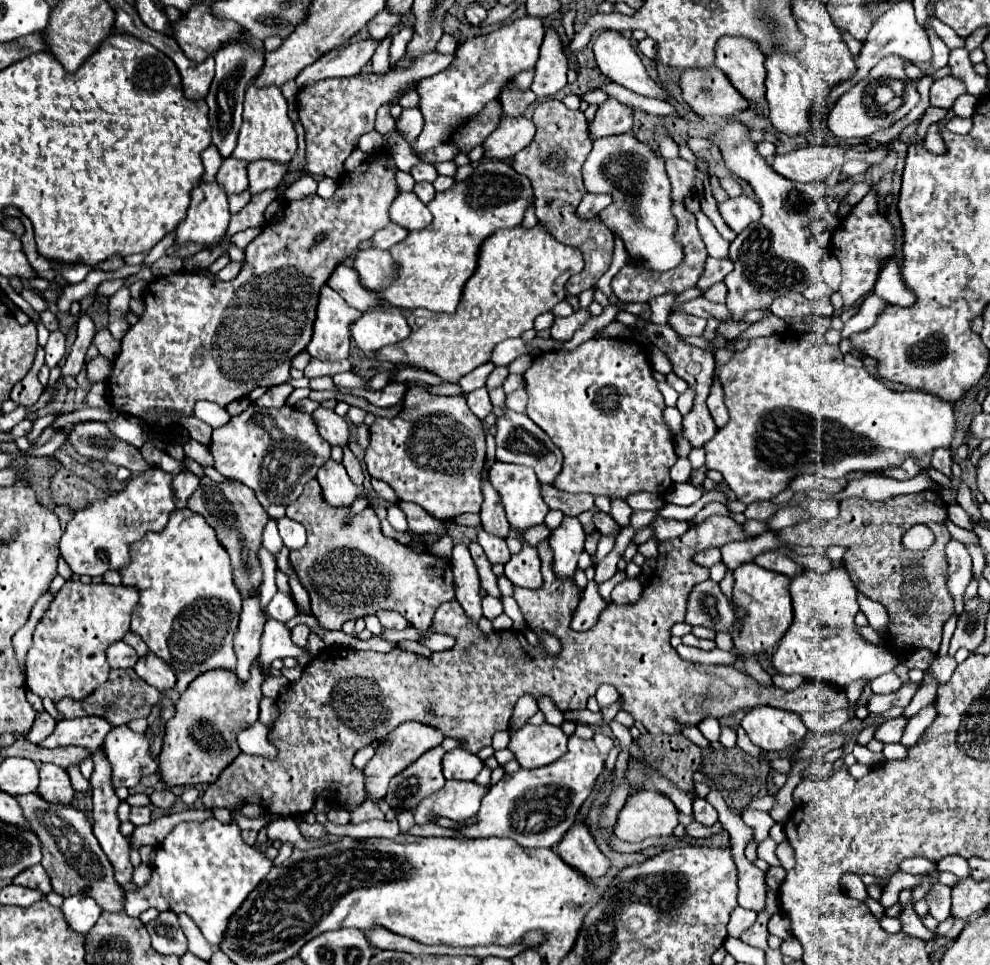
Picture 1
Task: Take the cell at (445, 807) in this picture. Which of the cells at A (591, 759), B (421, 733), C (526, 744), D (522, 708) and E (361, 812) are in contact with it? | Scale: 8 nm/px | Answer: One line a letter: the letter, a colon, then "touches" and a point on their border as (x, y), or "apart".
A: touches (480, 802)
B: apart
C: apart
D: apart
E: apart

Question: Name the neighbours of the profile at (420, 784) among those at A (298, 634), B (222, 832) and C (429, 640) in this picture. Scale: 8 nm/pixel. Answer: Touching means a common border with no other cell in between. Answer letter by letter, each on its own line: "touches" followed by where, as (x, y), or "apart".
A: apart
B: apart
C: apart

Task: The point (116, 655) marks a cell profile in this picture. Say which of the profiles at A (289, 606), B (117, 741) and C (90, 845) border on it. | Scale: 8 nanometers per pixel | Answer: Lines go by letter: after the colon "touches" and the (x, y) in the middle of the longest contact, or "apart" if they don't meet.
A: apart
B: apart
C: apart

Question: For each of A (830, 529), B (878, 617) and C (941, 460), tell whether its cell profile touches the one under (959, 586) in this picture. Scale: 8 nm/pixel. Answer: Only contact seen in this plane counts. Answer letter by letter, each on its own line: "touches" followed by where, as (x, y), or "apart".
A: touches (946, 576)
B: apart
C: apart

